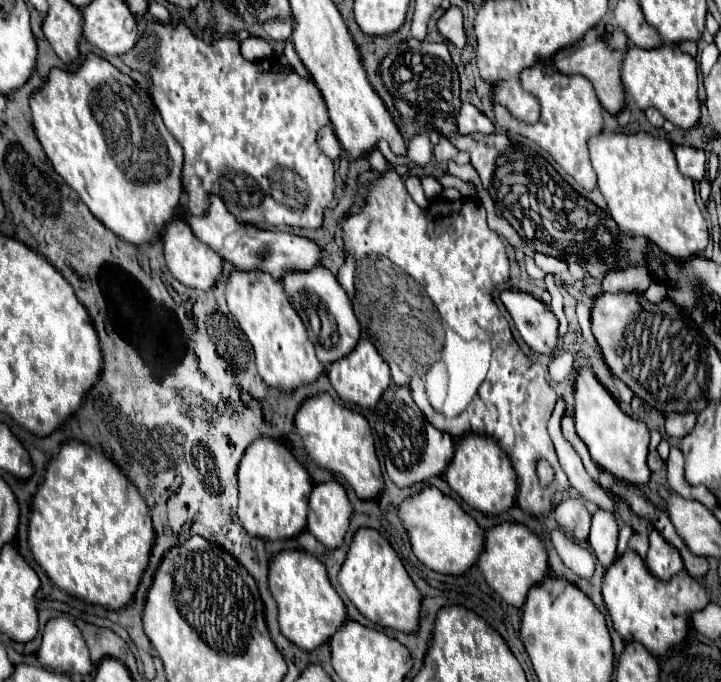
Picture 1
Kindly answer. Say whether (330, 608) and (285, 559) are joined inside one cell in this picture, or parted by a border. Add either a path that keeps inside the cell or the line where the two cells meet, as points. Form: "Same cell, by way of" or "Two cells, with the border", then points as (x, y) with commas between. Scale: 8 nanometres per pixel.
Same cell, by way of (305, 595)

